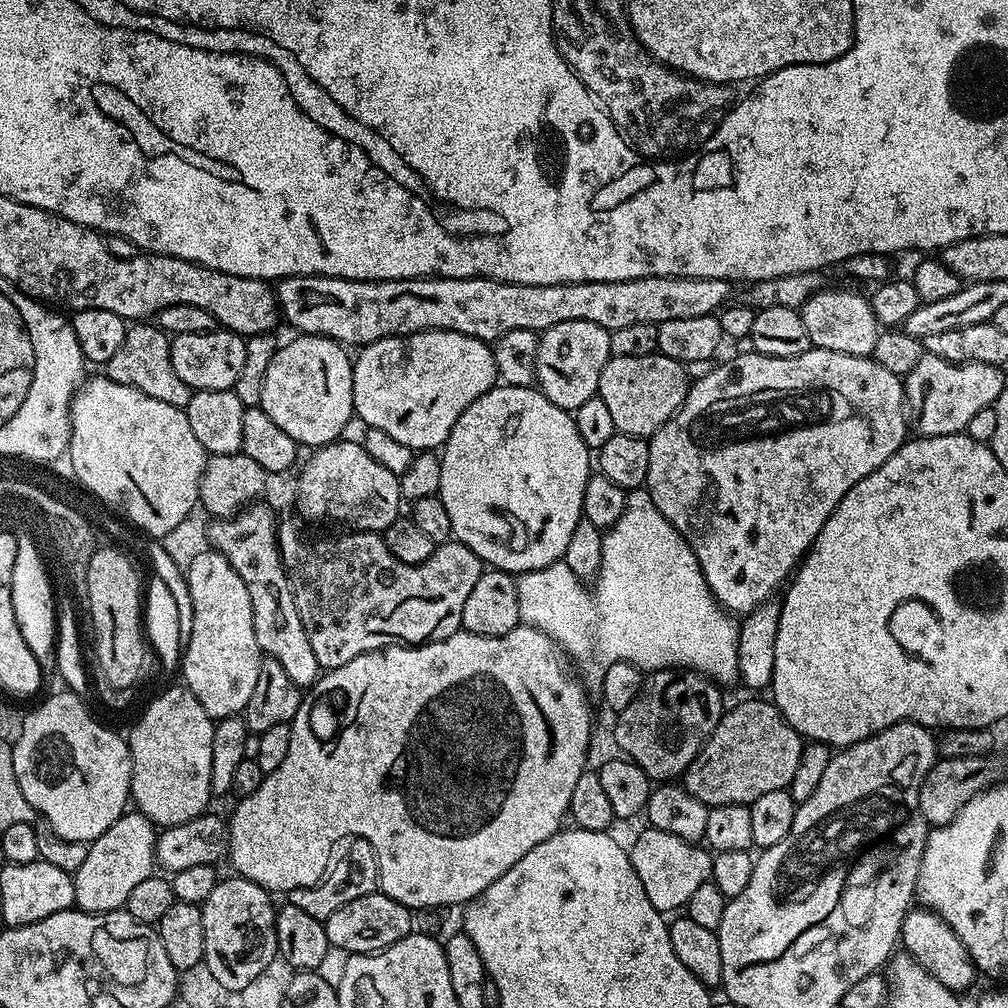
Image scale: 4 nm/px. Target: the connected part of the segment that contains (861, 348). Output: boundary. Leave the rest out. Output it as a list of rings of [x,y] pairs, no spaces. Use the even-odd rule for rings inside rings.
[[[825,286],[802,305],[802,323],[810,333],[812,347],[822,350],[834,350],[838,354],[871,357],[874,342],[878,342],[882,326],[874,318],[872,301],[860,292],[851,292],[848,288]]]

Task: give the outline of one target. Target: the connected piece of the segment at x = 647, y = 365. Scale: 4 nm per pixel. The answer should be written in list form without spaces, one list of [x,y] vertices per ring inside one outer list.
[[[653,354],[642,358],[613,356],[606,362],[598,395],[606,402],[617,432],[650,438],[682,406],[690,387],[689,369],[679,360]]]

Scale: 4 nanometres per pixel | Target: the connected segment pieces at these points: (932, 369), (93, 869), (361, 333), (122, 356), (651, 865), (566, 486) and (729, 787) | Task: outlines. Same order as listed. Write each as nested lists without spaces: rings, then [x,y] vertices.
[[[924,355],[922,362],[918,362],[918,366],[914,366],[914,370],[910,370],[910,374],[903,377],[904,382],[904,398],[906,401],[906,412],[909,417],[914,421],[914,428],[920,436],[955,436],[957,434],[963,433],[967,429],[970,418],[974,418],[974,414],[978,414],[978,410],[986,410],[987,408],[993,407],[995,405],[998,394],[1002,394],[1002,390],[1006,386],[1006,380],[999,367],[995,364],[951,364],[946,362],[942,358],[937,356]]]
[[[135,810],[125,811],[123,816],[116,819],[114,826],[110,826],[110,830],[106,830],[97,840],[88,844],[86,859],[82,861],[82,866],[78,866],[78,870],[72,878],[74,882],[74,898],[76,899],[75,907],[82,912],[121,911],[127,905],[134,886],[138,886],[138,882],[142,882],[154,874],[154,869],[157,867],[157,835],[157,825],[147,820],[142,813]]]
[[[287,276],[285,280],[275,285],[276,302],[280,306],[283,319],[300,334],[309,336],[328,336],[345,346],[363,346],[373,344],[382,338],[391,336],[409,336],[415,332],[432,332],[436,328],[443,332],[457,332],[473,336],[479,340],[495,342],[505,336],[510,330],[534,330],[542,333],[550,326],[558,326],[558,322],[594,322],[606,329],[614,329],[618,326],[635,326],[637,322],[646,322],[659,326],[662,322],[670,322],[670,318],[702,318],[719,313],[733,299],[733,285],[726,280],[718,278],[690,278],[689,276],[647,276],[646,278],[634,278],[622,282],[578,282],[577,284],[547,284],[546,286],[534,286],[533,284],[507,284],[501,280],[463,280],[462,278],[421,278],[419,280],[347,280],[346,278],[334,278],[333,276]]]
[[[136,322],[131,325],[122,342],[122,347],[110,358],[106,365],[108,379],[122,386],[134,386],[134,390],[142,390],[150,398],[158,398],[158,402],[167,402],[175,408],[187,408],[194,389],[186,386],[182,378],[174,370],[174,362],[170,358],[172,345],[169,333],[152,322]]]
[[[651,826],[641,834],[630,855],[634,874],[638,874],[642,881],[646,898],[650,898],[656,909],[665,914],[683,909],[690,902],[694,890],[709,883],[712,875],[712,856],[707,847]]]
[[[500,384],[491,388],[486,394],[482,394],[482,398],[470,402],[466,410],[462,410],[462,418],[454,422],[454,430],[450,430],[450,438],[444,443],[439,457],[442,466],[442,482],[438,495],[442,506],[446,506],[446,514],[450,514],[453,537],[460,543],[470,546],[470,550],[474,550],[474,554],[478,554],[478,558],[484,561],[485,565],[502,572],[519,574],[542,570],[546,566],[563,561],[566,546],[570,546],[570,538],[574,535],[574,526],[578,526],[584,514],[582,498],[586,494],[586,482],[594,475],[593,453],[586,446],[586,442],[582,442],[582,434],[578,434],[573,413],[554,406],[554,402],[550,402],[550,398],[546,398],[539,387],[523,388]]]
[[[771,699],[744,700],[737,708],[729,707],[721,716],[718,726],[710,734],[710,738],[702,746],[702,750],[690,762],[684,771],[682,786],[698,802],[711,807],[726,806],[727,804],[752,805],[762,794],[770,794],[770,790],[785,790],[792,783],[794,774],[798,774],[798,762],[802,762],[805,739],[799,736],[786,722],[786,718],[776,709]]]

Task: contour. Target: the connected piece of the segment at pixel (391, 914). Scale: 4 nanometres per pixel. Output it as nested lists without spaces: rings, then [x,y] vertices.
[[[373,890],[365,894],[358,894],[346,906],[338,906],[334,914],[324,921],[326,938],[333,949],[341,948],[344,954],[367,954],[381,952],[389,948],[394,942],[406,938],[413,931],[413,913],[404,904],[394,902],[386,893]]]

